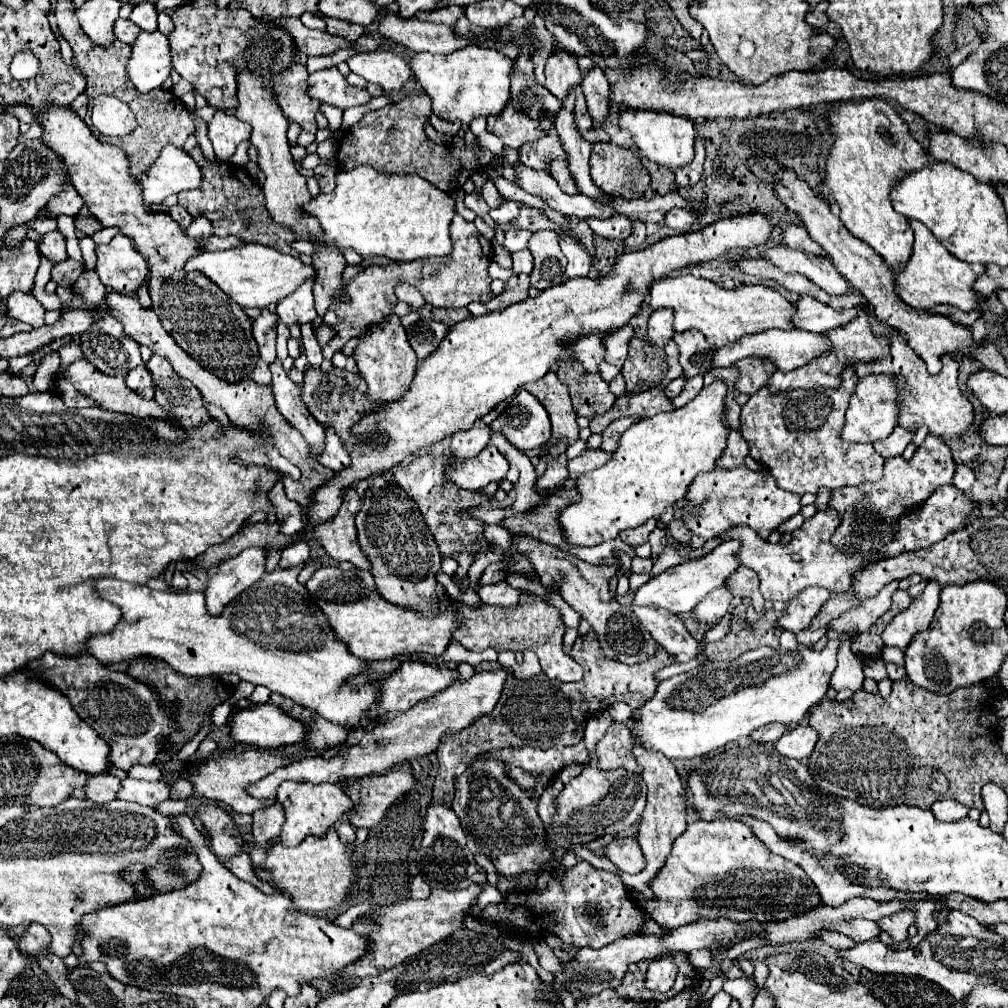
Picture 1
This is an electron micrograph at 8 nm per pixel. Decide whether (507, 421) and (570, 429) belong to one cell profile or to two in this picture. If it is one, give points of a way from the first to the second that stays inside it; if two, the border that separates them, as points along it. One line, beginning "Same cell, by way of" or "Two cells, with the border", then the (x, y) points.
Two cells, with the border (523, 388), (528, 390), (530, 394), (533, 394), (542, 403), (545, 411), (548, 411), (551, 423), (551, 437), (553, 439)

